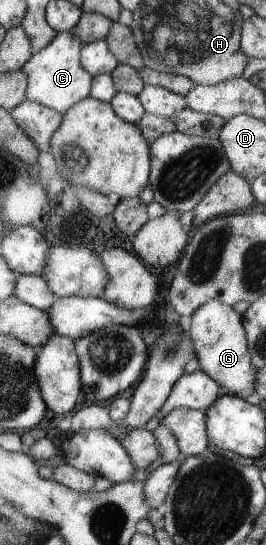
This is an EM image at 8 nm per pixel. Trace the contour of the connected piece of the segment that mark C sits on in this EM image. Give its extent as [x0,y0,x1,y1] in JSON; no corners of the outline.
[24,32,93,115]

